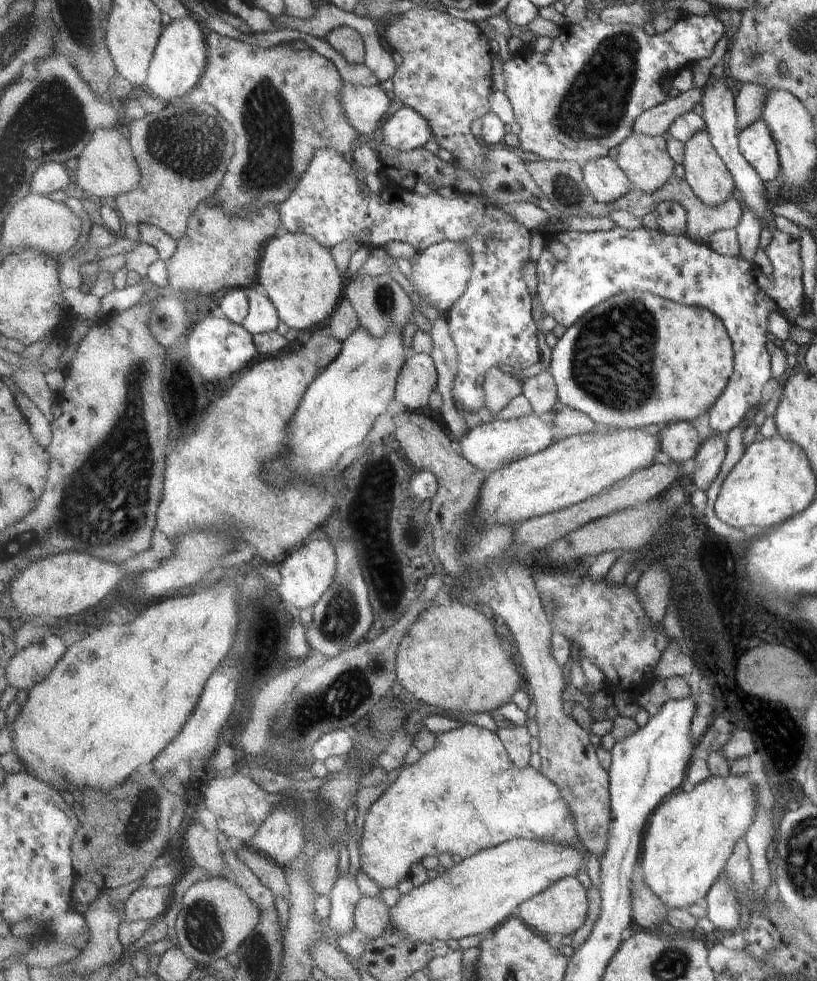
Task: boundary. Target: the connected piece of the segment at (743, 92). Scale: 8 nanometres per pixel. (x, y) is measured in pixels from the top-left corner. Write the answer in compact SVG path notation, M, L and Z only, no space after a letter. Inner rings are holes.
M743 84L738 90L738 96L735 98L738 132L742 132L744 128L760 119L768 92L766 86L758 84Z

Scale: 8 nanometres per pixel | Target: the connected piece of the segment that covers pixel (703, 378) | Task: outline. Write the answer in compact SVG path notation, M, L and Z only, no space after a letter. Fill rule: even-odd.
M642 291L626 292L626 294L619 294L613 299L603 302L600 306L594 308L592 312L589 312L584 319L580 320L576 326L567 329L553 349L551 362L554 368L551 373L556 378L561 402L568 407L586 412L606 429L615 430L642 428L652 426L652 424L668 423L669 425L679 422L694 422L701 414L708 412L724 394L725 388L729 386L734 366L733 344L726 332L725 324L722 324L721 317L710 312L710 309L702 308L702 306L686 306L673 300L666 300L666 298L656 296L651 292Z

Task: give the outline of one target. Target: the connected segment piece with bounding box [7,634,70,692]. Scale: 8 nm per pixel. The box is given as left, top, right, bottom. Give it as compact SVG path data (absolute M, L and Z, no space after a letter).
M50 634L44 642L19 651L8 665L9 685L16 690L31 692L56 670L69 648L59 634Z

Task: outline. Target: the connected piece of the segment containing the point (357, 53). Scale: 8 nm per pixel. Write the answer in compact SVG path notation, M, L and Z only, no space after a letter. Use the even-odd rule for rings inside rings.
M342 26L327 36L328 42L338 50L350 64L365 64L367 46L365 37L358 29Z

